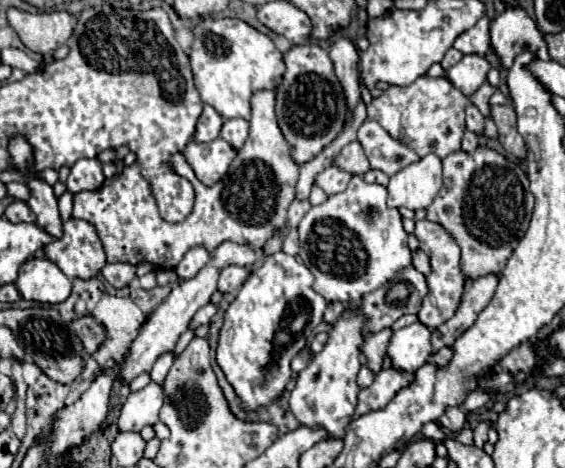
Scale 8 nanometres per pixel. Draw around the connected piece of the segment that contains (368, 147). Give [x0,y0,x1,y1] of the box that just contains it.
[357,120,419,176]

